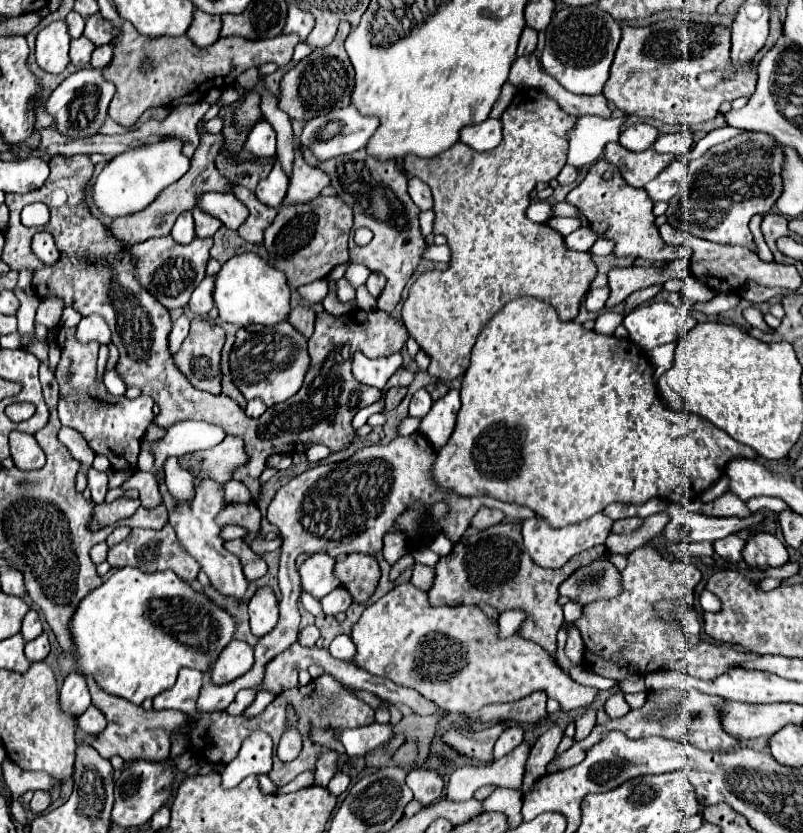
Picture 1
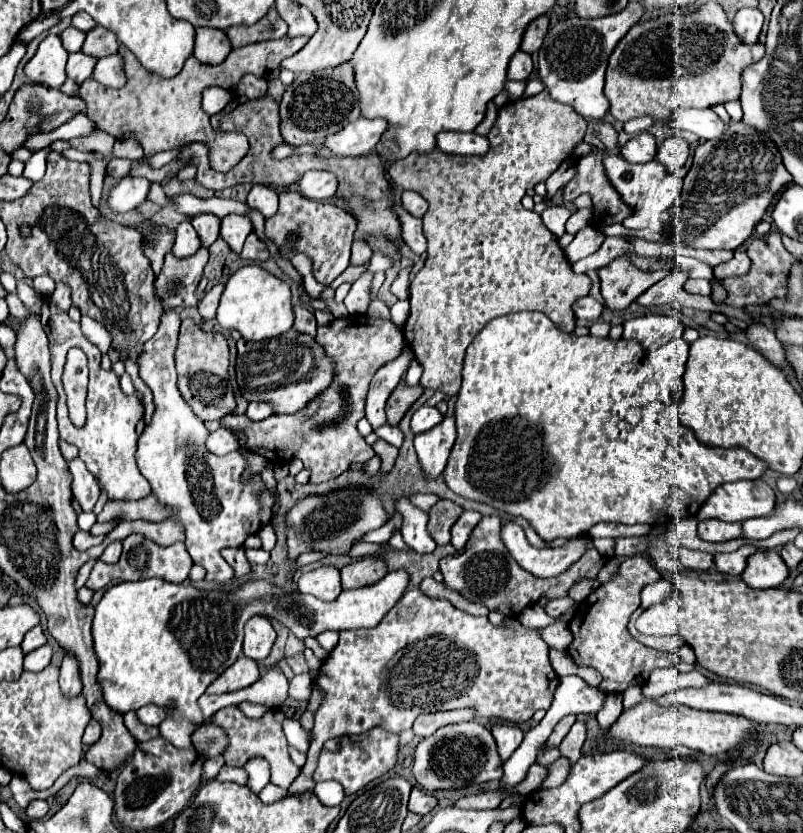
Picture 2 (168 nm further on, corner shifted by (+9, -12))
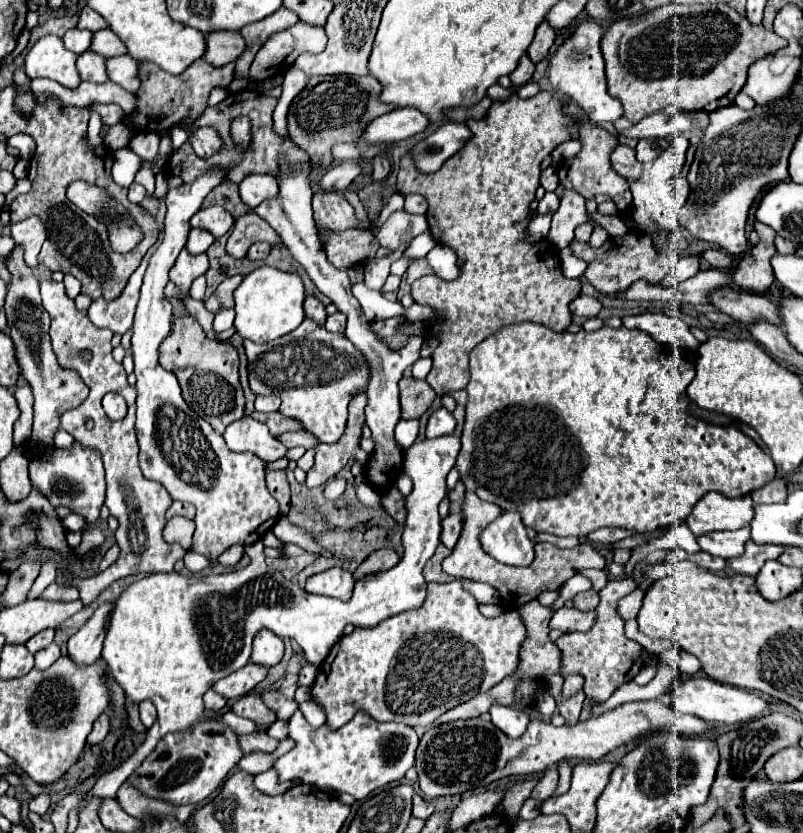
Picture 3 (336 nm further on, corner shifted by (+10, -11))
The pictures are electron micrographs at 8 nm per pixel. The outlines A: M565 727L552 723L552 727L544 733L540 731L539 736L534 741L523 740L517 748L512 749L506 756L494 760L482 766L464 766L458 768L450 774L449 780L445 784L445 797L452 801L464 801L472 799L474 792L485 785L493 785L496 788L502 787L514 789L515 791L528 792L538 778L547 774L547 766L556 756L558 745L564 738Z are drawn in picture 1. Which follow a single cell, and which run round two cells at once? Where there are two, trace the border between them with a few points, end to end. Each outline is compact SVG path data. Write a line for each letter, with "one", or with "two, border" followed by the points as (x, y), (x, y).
A: two, border (534, 741), (525, 762), (522, 790)

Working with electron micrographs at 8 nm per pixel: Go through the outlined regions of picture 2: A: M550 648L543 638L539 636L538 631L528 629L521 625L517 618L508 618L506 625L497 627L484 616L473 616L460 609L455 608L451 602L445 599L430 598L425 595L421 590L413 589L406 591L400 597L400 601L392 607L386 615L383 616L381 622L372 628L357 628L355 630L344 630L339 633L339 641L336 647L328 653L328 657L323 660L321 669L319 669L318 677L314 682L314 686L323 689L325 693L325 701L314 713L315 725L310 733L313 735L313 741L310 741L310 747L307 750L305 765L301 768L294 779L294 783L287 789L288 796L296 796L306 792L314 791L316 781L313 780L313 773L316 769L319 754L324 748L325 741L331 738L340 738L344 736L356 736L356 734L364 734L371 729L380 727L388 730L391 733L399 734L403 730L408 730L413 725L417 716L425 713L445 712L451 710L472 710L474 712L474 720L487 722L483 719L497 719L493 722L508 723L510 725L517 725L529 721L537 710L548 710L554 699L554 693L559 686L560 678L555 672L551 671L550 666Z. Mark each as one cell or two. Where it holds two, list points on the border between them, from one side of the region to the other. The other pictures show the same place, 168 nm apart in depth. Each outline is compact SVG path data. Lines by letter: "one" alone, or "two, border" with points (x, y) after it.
A: one

